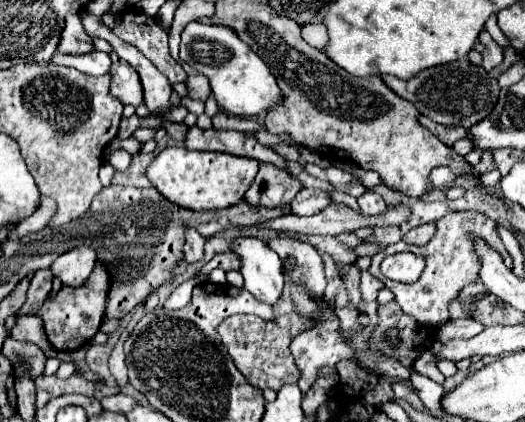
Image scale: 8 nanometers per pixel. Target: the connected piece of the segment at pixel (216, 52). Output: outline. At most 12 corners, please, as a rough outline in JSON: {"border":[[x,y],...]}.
{"border":[[188,23],[180,59],[210,79],[230,115],[284,95],[228,27]]}

